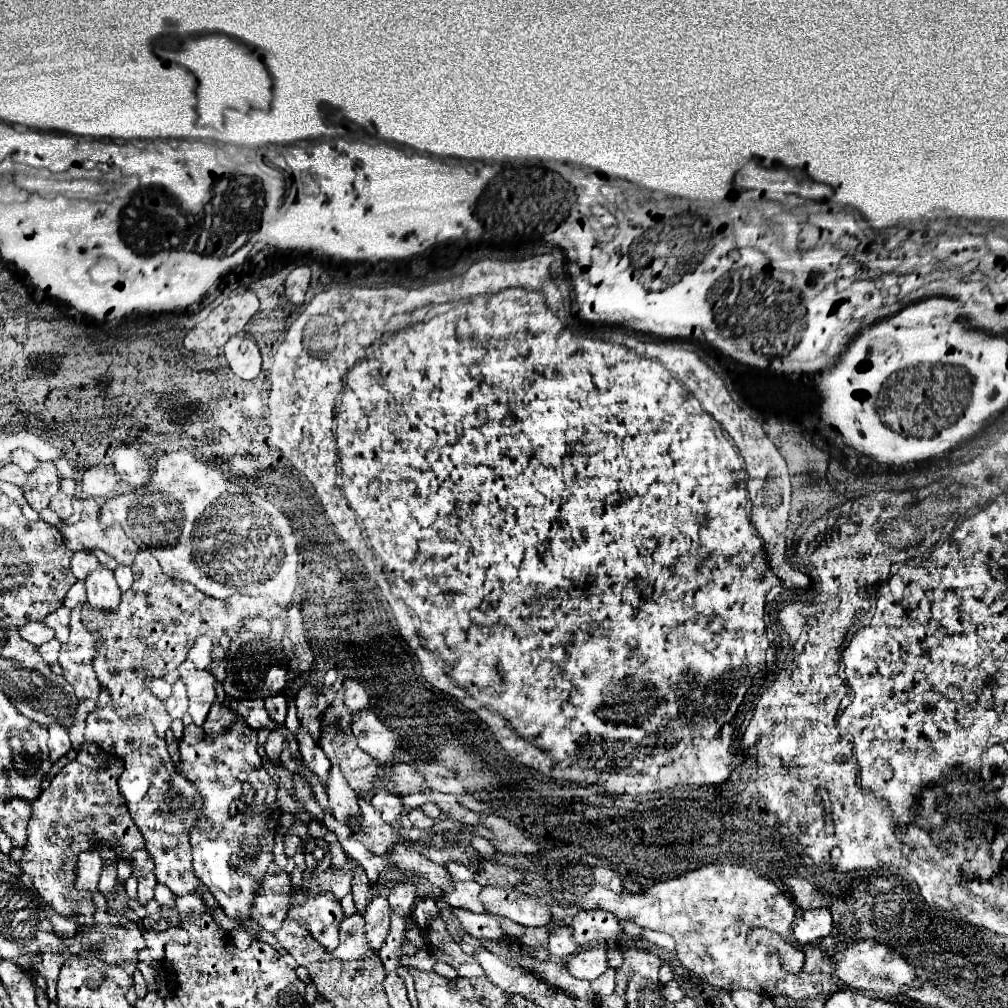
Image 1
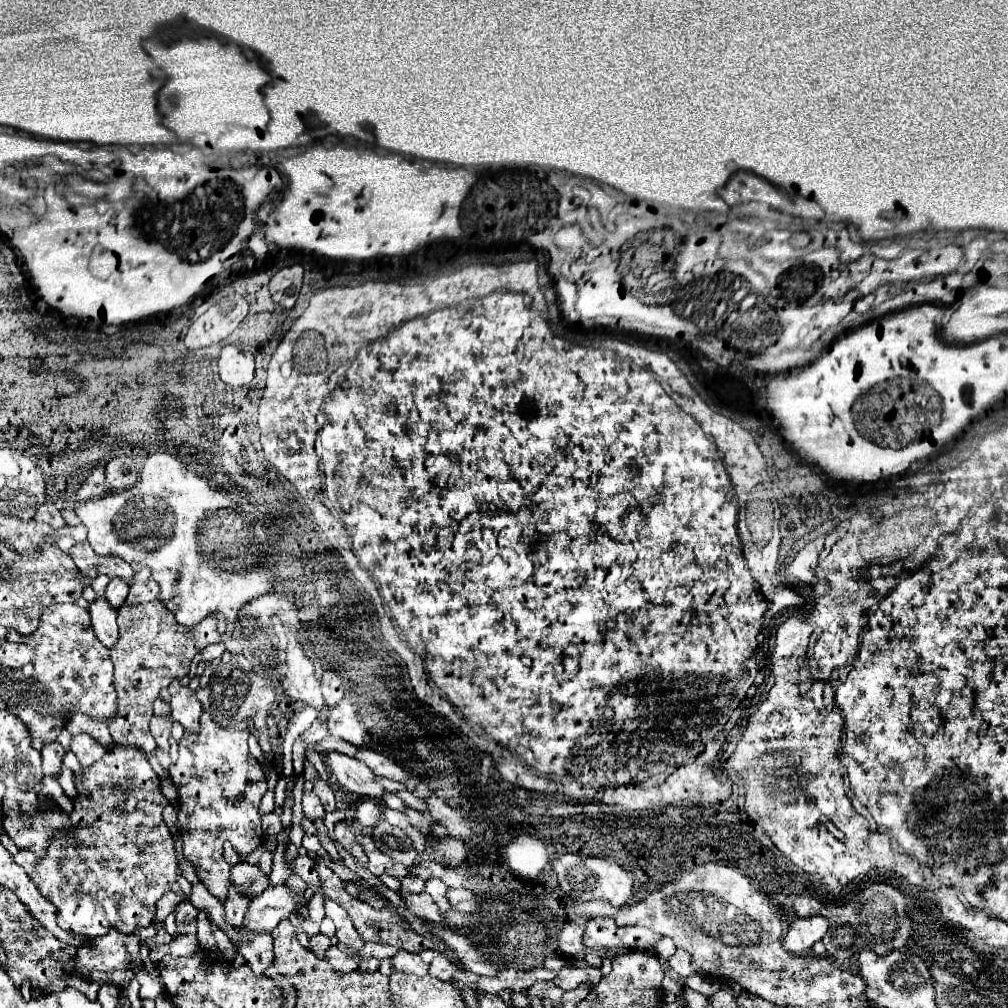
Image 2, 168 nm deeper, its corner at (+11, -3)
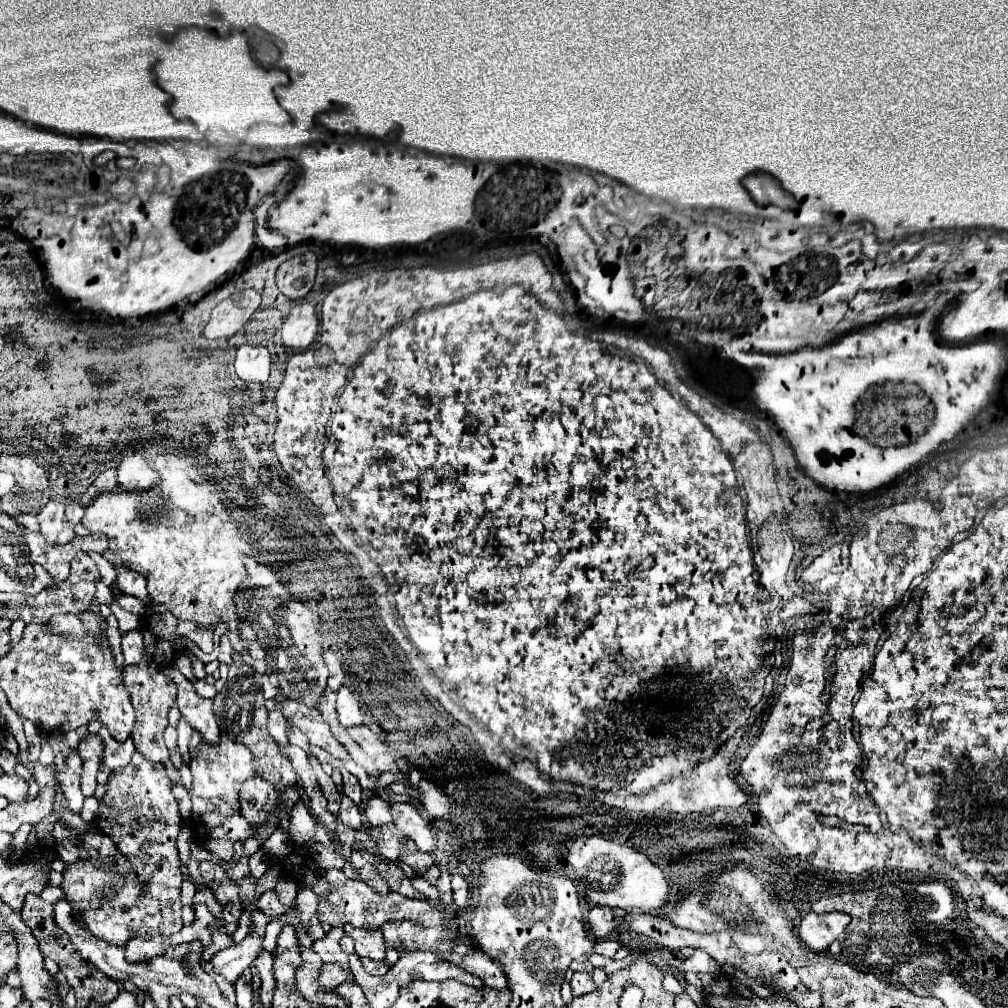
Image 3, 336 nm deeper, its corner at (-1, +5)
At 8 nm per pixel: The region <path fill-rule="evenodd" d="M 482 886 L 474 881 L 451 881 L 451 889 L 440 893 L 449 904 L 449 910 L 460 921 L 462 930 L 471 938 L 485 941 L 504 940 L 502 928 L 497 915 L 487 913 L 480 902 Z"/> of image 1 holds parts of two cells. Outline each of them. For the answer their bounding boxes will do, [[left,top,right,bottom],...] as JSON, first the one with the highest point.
[[439,880,486,914],[449,907,504,941]]

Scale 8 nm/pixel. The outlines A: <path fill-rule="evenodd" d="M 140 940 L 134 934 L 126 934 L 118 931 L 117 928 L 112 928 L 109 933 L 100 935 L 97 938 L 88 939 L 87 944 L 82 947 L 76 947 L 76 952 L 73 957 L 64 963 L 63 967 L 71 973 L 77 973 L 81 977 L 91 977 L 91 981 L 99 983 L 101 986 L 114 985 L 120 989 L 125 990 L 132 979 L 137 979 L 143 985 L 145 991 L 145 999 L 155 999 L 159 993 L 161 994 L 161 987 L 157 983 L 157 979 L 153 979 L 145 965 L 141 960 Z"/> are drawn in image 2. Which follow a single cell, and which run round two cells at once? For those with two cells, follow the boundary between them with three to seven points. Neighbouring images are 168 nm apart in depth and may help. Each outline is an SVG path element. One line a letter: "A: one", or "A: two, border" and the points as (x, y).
A: one

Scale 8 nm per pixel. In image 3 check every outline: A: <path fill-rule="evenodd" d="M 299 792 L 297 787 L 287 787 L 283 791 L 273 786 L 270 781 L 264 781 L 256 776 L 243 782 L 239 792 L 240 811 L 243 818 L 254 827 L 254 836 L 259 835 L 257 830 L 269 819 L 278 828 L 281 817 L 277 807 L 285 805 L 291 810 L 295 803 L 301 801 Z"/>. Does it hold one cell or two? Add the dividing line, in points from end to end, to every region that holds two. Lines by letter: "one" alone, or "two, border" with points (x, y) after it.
A: one

